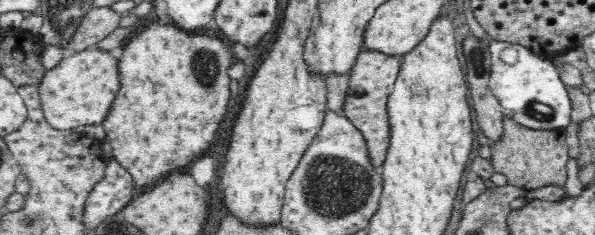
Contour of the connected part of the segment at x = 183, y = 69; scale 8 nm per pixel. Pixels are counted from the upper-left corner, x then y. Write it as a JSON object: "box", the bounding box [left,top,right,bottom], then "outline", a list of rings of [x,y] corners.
{"box":[103,20,237,188],"outline":[[[155,20],[123,47],[125,54],[119,62],[123,86],[115,98],[111,116],[103,126],[105,141],[113,148],[113,156],[133,176],[137,188],[147,188],[157,184],[157,178],[167,178],[173,170],[187,168],[205,154],[217,138],[217,130],[221,128],[231,102],[229,68],[237,59],[223,44],[225,42],[216,32],[191,34]]]}

